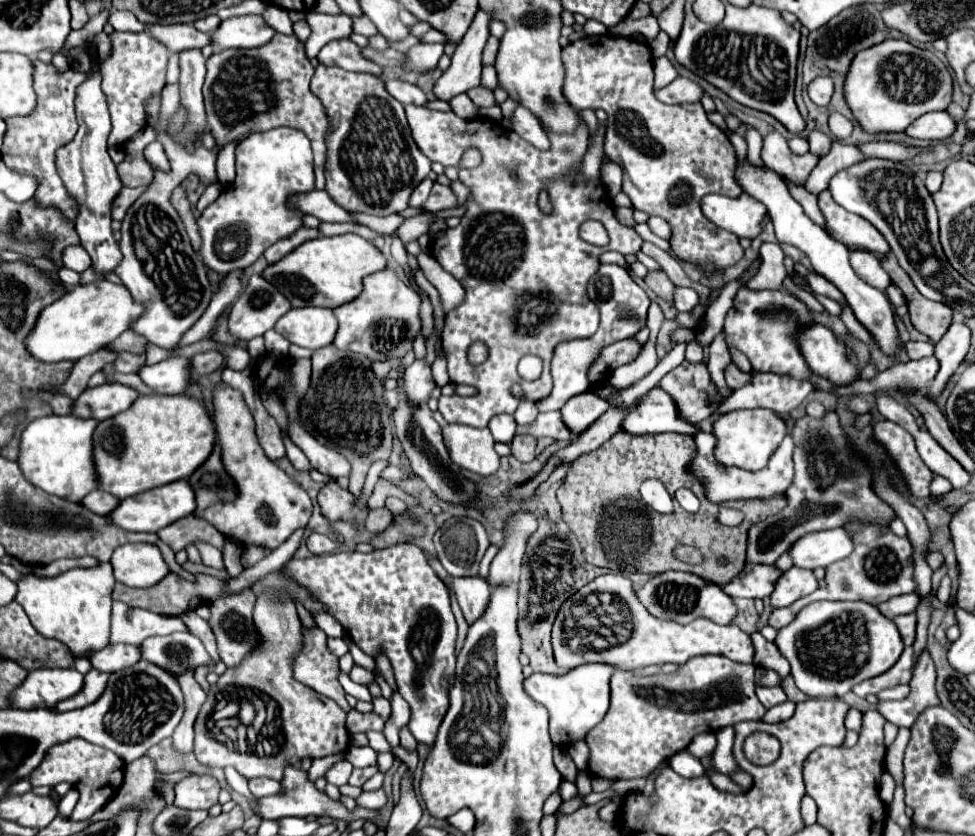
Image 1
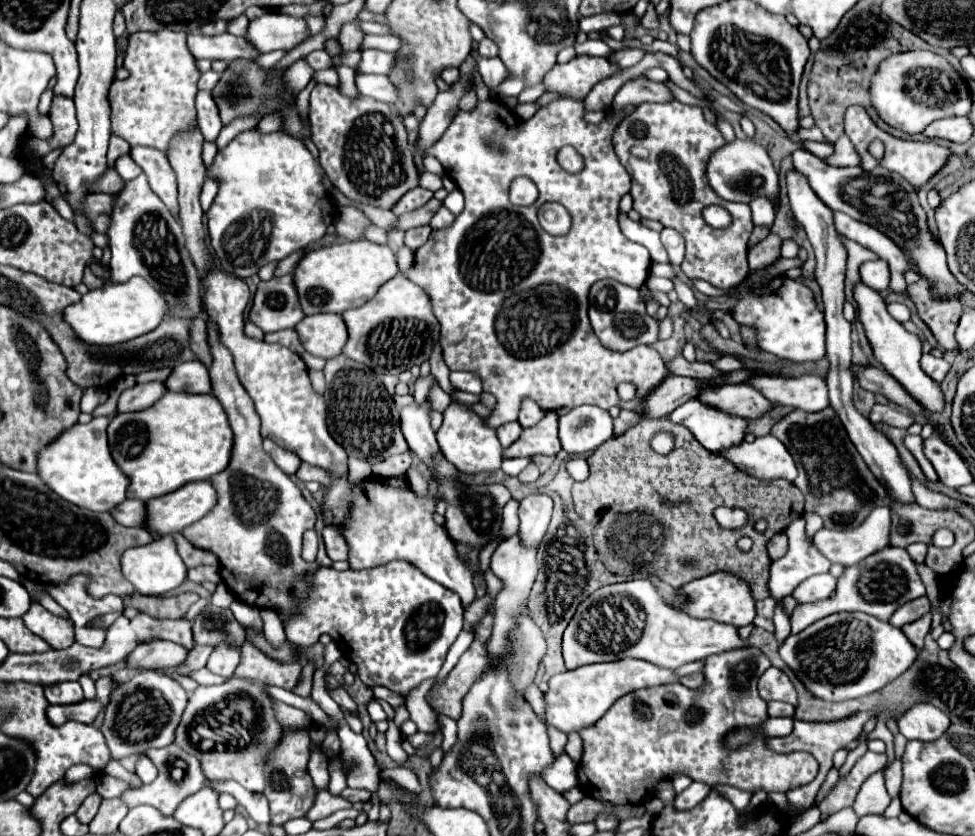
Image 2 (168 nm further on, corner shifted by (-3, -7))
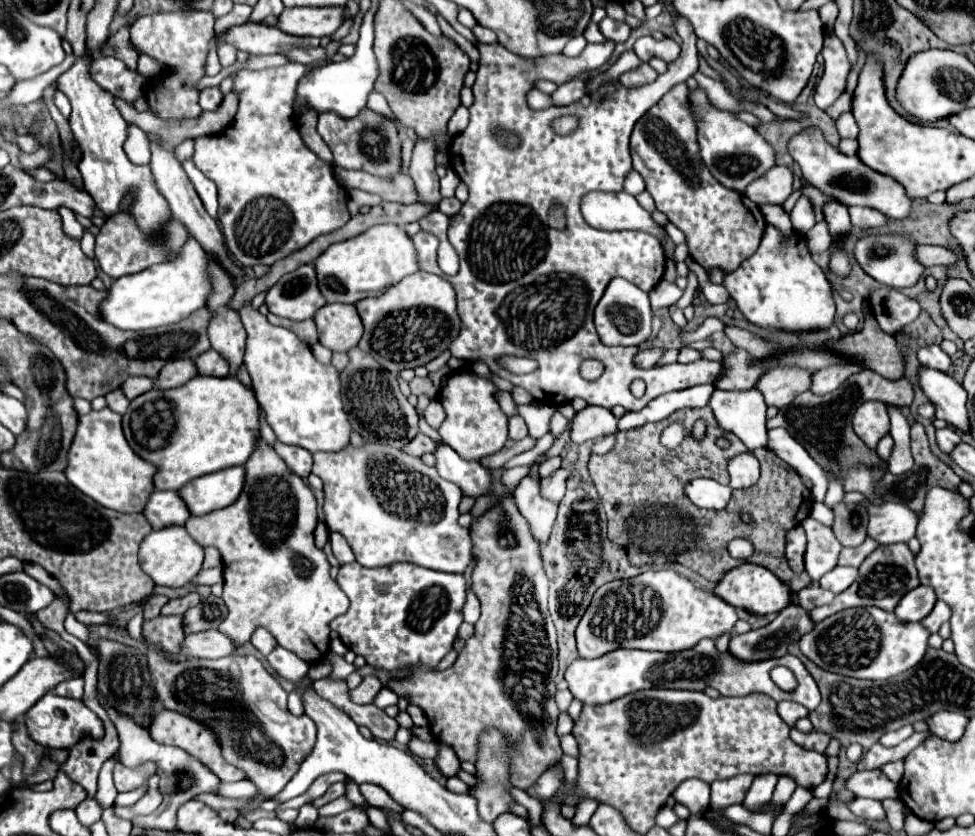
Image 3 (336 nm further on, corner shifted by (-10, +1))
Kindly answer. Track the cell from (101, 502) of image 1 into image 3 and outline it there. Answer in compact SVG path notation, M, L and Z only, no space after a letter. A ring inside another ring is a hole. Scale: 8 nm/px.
M159 490L153 492L143 514L153 524L155 530L175 526L175 524L181 526L191 518L191 512L189 512L187 504L181 500L179 492L169 492L169 490L167 492L159 492Z

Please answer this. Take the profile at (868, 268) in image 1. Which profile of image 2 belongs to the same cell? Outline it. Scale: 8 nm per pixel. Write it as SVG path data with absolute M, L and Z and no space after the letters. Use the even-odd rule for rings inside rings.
M874 260L874 262L864 262L860 266L860 278L866 286L872 290L886 290L890 282L890 270L884 260Z

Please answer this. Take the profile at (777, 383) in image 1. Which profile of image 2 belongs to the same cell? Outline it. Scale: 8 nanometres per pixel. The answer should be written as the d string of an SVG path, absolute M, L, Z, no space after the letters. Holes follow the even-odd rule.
M922 354L922 360L920 360L920 366L922 370L934 380L934 382L942 382L946 372L950 370L950 364L942 358L934 358L930 354Z

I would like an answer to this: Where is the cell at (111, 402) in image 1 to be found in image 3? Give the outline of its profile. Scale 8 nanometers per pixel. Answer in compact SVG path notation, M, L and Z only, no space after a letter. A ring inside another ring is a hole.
M169 360L169 364L163 366L159 378L155 380L157 388L177 388L185 382L189 382L193 376L197 376L197 366L193 364L193 360Z

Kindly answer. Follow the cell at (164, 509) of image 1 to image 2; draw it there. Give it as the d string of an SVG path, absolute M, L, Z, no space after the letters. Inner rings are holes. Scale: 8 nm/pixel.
M208 480L190 482L170 496L146 502L146 528L158 536L182 532L216 504L216 490Z

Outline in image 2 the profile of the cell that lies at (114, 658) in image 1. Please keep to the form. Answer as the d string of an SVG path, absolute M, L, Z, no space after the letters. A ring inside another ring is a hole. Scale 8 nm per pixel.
M152 640L140 644L130 656L124 658L130 670L150 670L150 668L174 668L176 664L186 660L188 650L174 642Z

